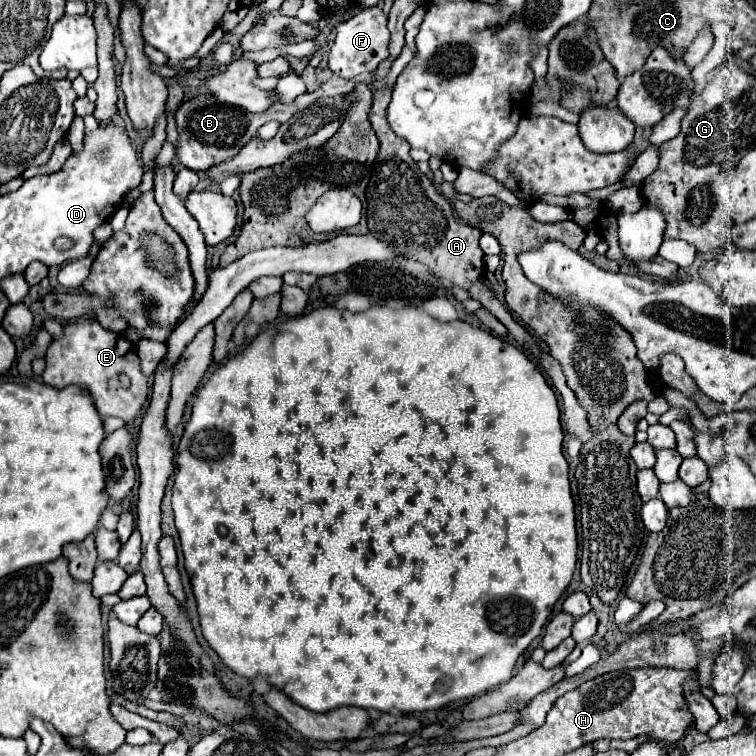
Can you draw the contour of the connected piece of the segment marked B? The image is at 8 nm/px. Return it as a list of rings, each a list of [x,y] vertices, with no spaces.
[[[357,77],[346,80],[341,78],[330,79],[313,93],[304,93],[297,97],[294,102],[287,103],[287,107],[283,107],[283,103],[275,103],[275,107],[263,111],[263,113],[247,113],[239,107],[233,105],[225,105],[219,103],[215,99],[215,95],[211,93],[201,93],[197,97],[187,99],[179,111],[177,111],[177,133],[179,133],[179,141],[177,141],[177,159],[183,167],[193,169],[193,171],[207,171],[211,165],[221,163],[229,157],[235,157],[241,147],[253,137],[257,135],[257,129],[267,123],[267,121],[279,121],[285,123],[289,121],[295,114],[295,111],[303,110],[317,102],[321,97],[334,97],[337,95],[347,94],[354,89],[357,83],[367,81],[357,81]]]

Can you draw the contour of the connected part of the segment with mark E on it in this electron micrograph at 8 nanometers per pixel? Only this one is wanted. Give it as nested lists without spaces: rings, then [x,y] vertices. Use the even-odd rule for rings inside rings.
[[[93,319],[67,323],[65,335],[61,339],[55,339],[47,347],[45,363],[47,367],[41,379],[47,385],[55,389],[77,385],[89,391],[101,417],[111,415],[111,417],[121,417],[125,423],[131,423],[145,411],[149,399],[149,387],[145,375],[139,371],[139,359],[135,347],[125,337],[103,329]],[[119,375],[127,375],[129,387],[121,387]]]

